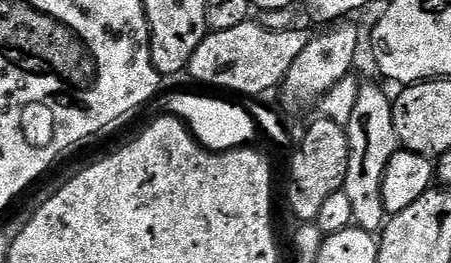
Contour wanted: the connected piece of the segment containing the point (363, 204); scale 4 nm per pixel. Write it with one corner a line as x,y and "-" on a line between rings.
364,83
357,94
357,102
353,102
353,114
349,114
349,122
345,126
349,138
349,174
345,174
342,191
349,194
349,203
353,206
354,227
372,234
378,233
388,219
389,214
381,198
381,182
385,178
385,166
389,166
389,158
393,158
393,154
401,148
393,126
392,103
392,97
387,97
377,85

